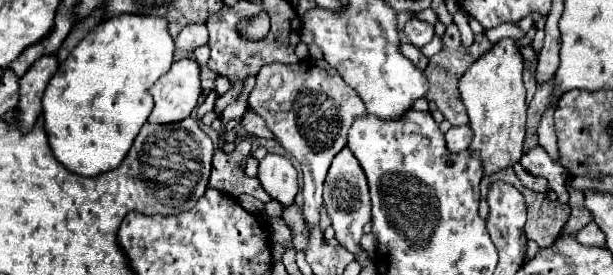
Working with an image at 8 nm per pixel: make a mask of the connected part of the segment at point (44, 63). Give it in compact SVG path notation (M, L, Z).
M49 54L49 56L43 56L39 58L19 80L21 88L19 88L19 94L21 94L21 100L19 100L19 110L21 110L21 128L23 132L33 128L37 116L41 114L41 98L43 98L43 92L51 80L51 76L57 72L57 66L59 66L59 60L55 54Z

